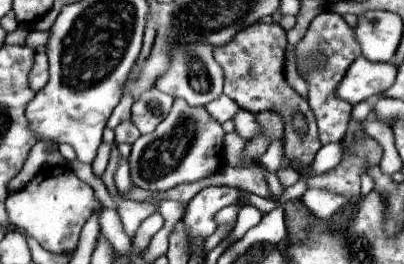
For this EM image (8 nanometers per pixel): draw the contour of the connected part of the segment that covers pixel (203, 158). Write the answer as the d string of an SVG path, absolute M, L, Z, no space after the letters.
M174 100L170 114L152 134L140 136L132 144L130 176L134 186L144 190L170 190L184 182L196 182L216 174L222 168L224 128L202 106L192 108L184 100Z

